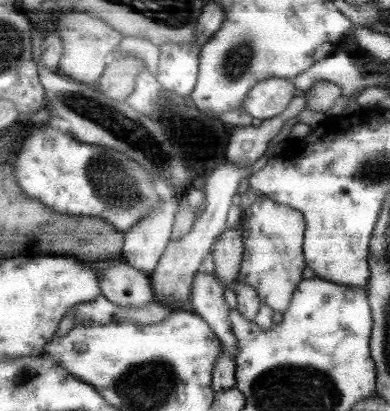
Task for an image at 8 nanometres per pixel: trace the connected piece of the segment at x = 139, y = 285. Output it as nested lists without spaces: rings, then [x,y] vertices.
[[[121,259],[112,260],[115,262],[113,267],[99,271],[101,275],[101,288],[103,289],[102,295],[108,299],[108,301],[111,301],[114,305],[122,309],[144,307],[154,302],[155,293],[151,287],[149,276],[120,260]]]

